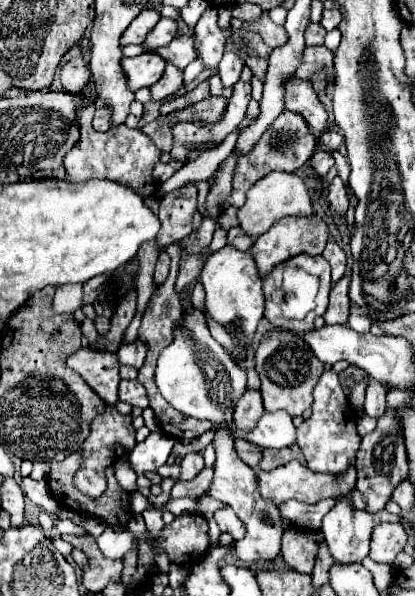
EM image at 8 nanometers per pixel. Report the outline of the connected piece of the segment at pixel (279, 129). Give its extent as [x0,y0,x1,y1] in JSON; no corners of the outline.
[227,110,315,208]

